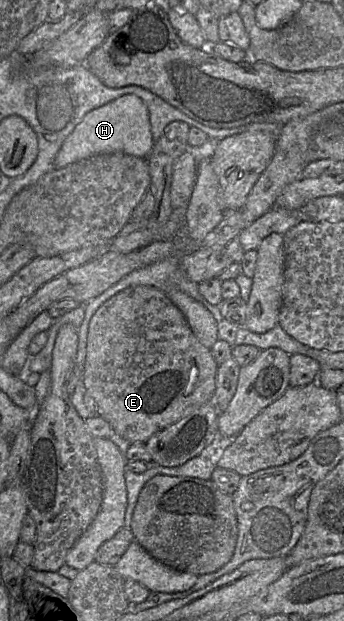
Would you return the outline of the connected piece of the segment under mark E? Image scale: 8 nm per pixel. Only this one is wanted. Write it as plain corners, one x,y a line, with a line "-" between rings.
140,285
129,287
118,292
104,302
91,317
88,325
86,357
81,378
86,392
95,402
96,415
101,416
110,424
115,435
124,438
132,444
134,442
146,442
162,428
177,422
200,405
212,401
215,391
217,366
210,348
199,342
188,325
185,316
169,297
155,287

